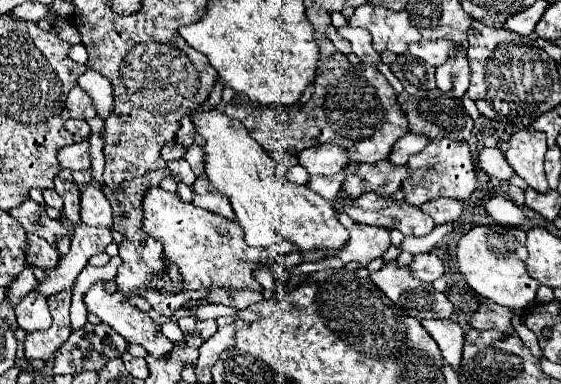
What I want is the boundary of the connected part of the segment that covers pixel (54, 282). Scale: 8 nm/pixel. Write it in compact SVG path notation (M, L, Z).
M76 225L70 251L60 259L60 263L52 271L46 271L46 277L38 281L38 285L32 291L42 297L52 297L58 295L60 291L72 289L72 283L88 265L88 259L96 253L102 253L110 243L112 243L110 229Z

